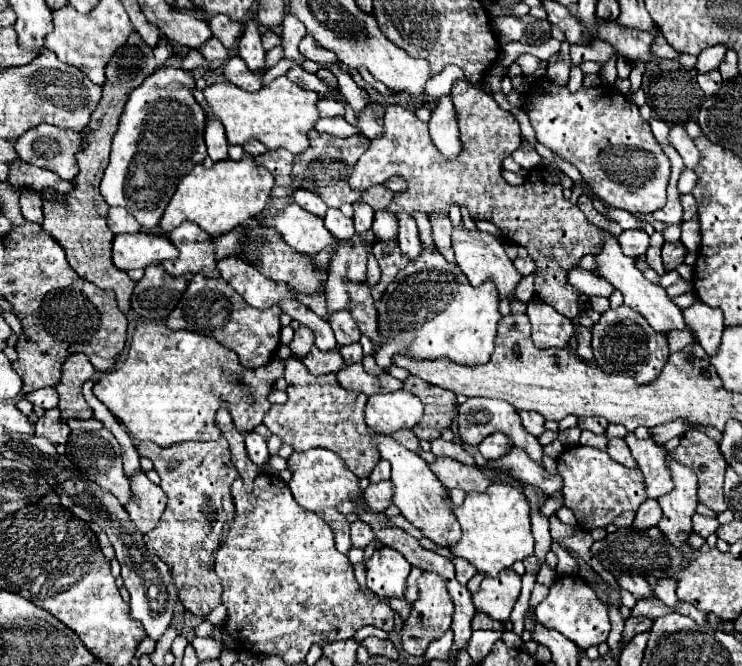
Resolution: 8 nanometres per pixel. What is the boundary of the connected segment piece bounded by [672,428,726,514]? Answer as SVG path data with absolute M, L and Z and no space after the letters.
M688 428L680 436L680 444L672 450L672 456L680 464L690 466L698 476L698 500L716 514L724 512L726 502L722 496L722 480L726 460L720 454L718 442L698 428Z

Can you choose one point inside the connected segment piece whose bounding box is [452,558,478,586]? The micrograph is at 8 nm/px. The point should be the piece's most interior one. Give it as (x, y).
(464, 570)

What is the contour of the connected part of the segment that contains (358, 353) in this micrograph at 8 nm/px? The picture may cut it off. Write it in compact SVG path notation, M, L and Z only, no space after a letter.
M356 342L356 344L350 344L350 346L340 346L340 354L344 358L346 364L354 364L354 362L362 362L362 346Z

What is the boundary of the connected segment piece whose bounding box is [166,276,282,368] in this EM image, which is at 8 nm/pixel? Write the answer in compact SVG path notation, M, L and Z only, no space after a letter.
M192 276L182 300L166 318L166 324L172 330L192 330L212 336L226 348L234 350L242 366L260 368L272 360L274 350L280 346L280 314L280 308L250 308L250 304L246 304L242 296L238 296L238 292L234 292L234 288L230 288L230 284L222 278Z

